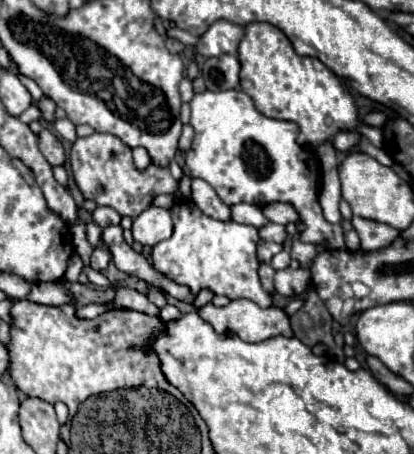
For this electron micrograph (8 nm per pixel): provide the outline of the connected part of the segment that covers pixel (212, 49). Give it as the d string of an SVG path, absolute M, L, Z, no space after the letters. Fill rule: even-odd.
M217 21L213 23L195 45L195 53L203 57L217 57L217 45L223 53L237 55L237 47L245 35L245 29L241 25L229 23L229 21Z

